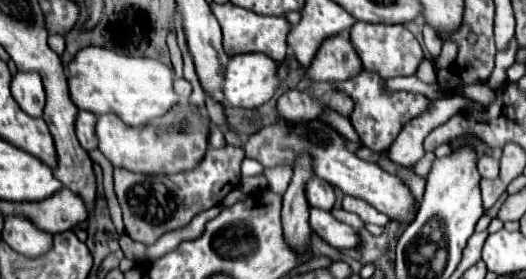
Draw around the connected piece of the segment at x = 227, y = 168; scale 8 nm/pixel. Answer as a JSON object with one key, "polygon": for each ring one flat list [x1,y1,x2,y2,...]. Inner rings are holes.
{"polygon":[[228,145,222,149,208,149,198,169,178,175,144,175,114,167,114,191,122,207,126,235,144,245,152,245,162,233,186,227,200,211,218,205,224,195,240,187,242,161,244,149]]}

